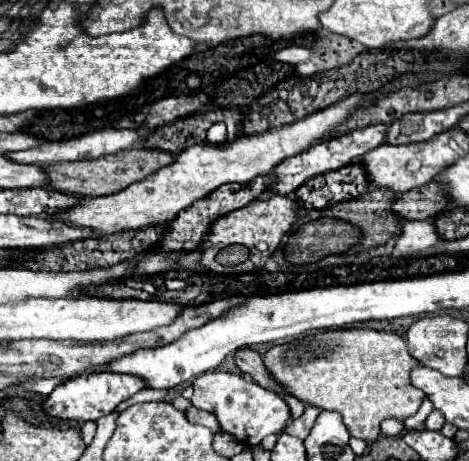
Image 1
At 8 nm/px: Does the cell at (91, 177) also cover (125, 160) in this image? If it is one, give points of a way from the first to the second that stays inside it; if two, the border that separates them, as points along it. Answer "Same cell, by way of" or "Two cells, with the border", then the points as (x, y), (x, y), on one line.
Same cell, by way of (105, 175), (108, 171)

